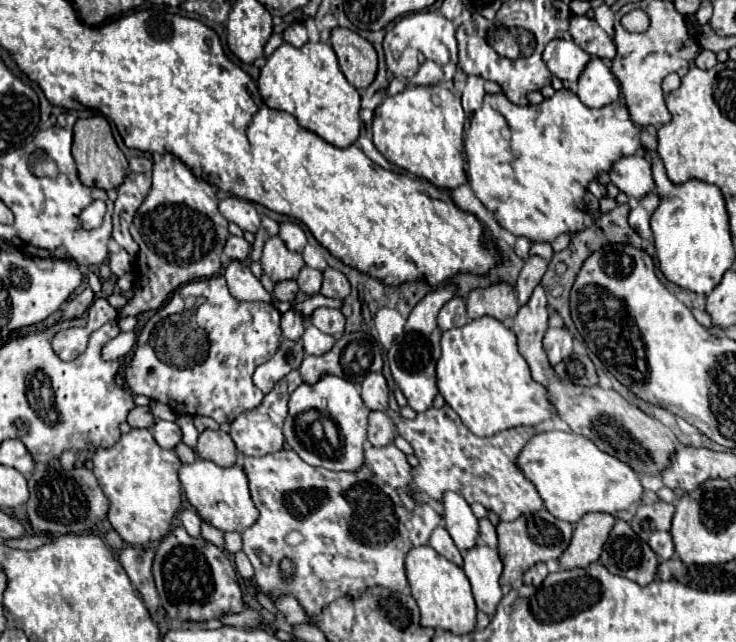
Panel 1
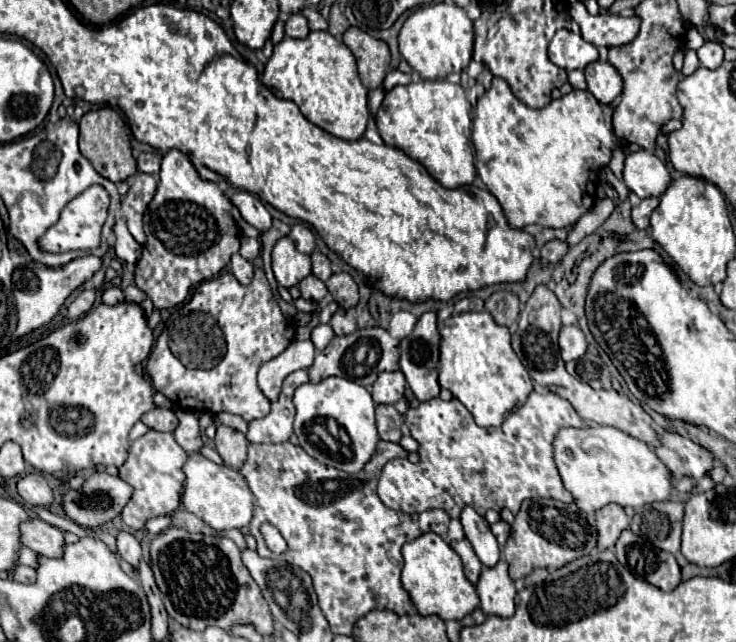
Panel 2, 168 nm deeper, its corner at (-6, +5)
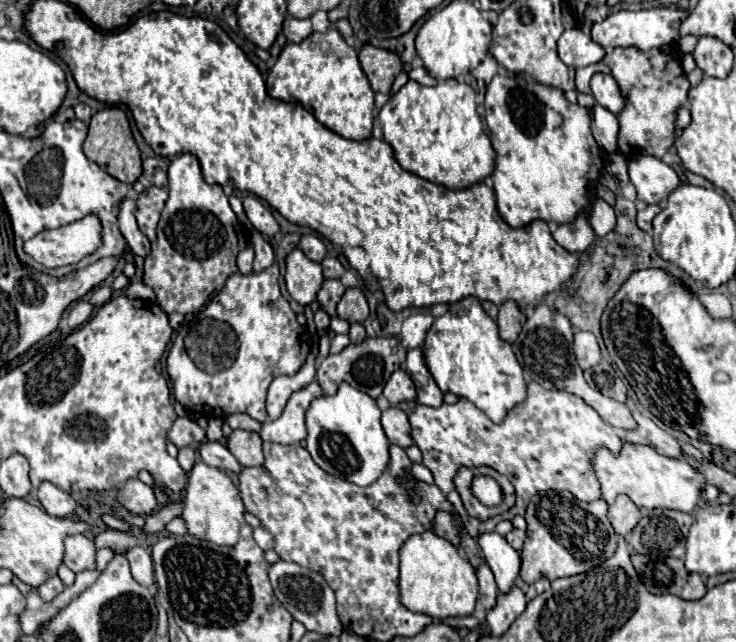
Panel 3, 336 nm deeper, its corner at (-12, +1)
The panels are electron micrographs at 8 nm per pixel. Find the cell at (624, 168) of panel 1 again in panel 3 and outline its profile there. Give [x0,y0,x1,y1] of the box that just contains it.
[628,155,680,203]

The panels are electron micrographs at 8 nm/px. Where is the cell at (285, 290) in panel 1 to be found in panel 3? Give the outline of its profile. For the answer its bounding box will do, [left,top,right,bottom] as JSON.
[318,279,344,315]

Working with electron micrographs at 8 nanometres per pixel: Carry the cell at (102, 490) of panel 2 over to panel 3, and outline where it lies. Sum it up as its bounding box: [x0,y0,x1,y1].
[116,479,156,515]

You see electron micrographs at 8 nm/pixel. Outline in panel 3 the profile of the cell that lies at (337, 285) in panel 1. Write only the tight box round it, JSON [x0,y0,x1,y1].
[338,287,368,323]

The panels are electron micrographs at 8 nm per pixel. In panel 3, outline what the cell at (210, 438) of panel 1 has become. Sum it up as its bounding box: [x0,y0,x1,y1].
[228,429,262,467]

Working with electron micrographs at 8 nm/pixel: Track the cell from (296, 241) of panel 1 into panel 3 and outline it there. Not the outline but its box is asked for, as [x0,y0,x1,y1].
[298,235,326,263]

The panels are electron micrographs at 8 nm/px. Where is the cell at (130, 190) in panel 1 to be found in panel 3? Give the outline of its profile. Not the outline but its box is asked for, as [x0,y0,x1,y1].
[136,185,168,241]

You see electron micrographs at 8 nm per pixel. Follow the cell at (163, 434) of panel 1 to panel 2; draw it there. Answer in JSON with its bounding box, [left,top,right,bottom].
[174,409,204,453]

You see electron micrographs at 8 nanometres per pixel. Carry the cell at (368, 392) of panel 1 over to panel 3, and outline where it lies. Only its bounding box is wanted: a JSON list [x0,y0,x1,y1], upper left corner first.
[382,369,416,405]

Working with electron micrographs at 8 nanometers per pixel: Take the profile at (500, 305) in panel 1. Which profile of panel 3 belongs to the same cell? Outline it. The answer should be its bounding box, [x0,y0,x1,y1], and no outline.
[496,301,524,343]

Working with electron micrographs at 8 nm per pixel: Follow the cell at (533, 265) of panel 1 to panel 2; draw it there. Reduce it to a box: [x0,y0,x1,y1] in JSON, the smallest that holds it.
[540,239,570,263]

